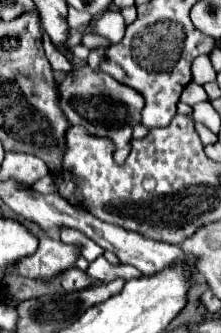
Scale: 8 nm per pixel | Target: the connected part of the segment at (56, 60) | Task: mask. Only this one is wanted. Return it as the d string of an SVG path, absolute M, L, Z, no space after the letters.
M43 34L43 48L54 72L58 71L67 74L71 71L69 61L55 48L47 34Z

